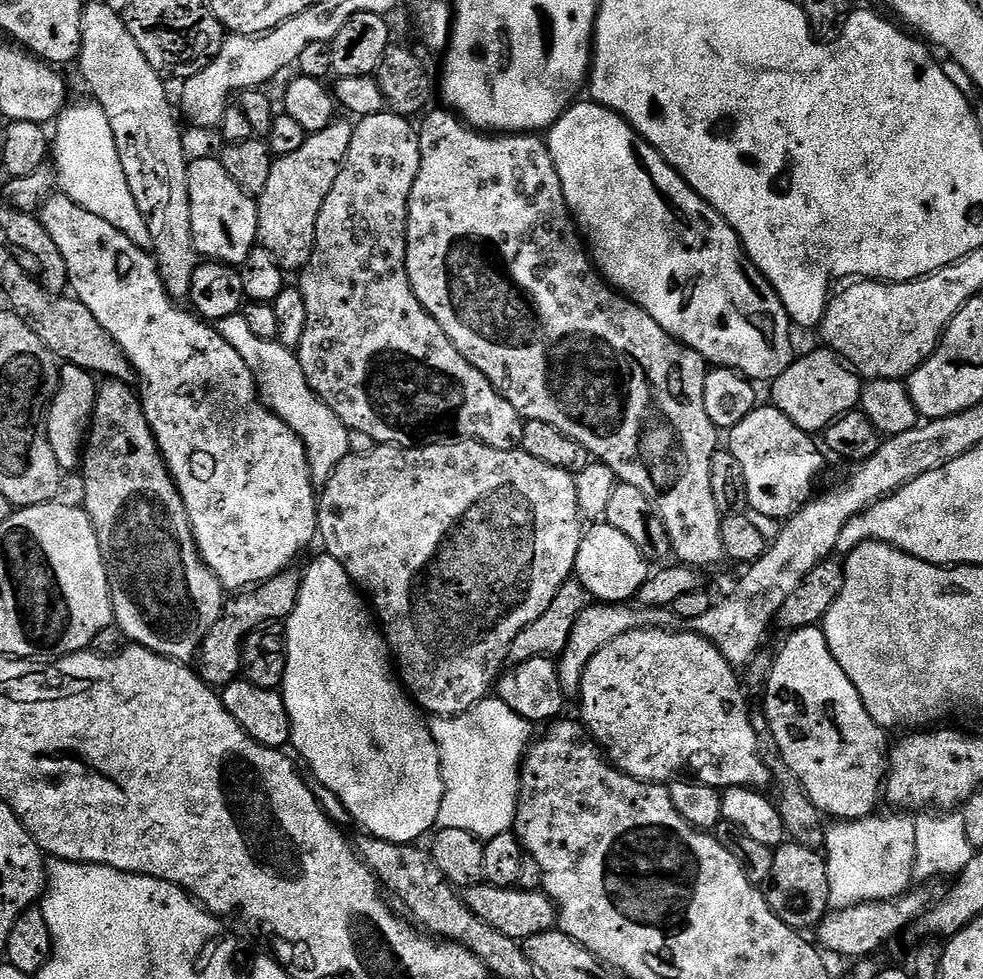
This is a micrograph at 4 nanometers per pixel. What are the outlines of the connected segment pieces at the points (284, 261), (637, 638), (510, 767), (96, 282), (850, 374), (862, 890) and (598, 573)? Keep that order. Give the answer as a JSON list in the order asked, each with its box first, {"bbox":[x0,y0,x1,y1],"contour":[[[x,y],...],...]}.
[{"bbox":[258,119,353,274],"contour":[[[347,119],[333,120],[326,130],[309,134],[301,148],[294,154],[277,156],[273,159],[270,179],[266,181],[266,190],[258,198],[258,234],[259,247],[270,250],[285,273],[296,274],[310,262],[310,254],[316,241],[318,214],[322,214],[322,202],[342,170],[342,162],[350,150],[350,138],[353,125]]]},{"bbox":[578,626,773,790],"contour":[[[660,626],[635,628],[629,632],[623,632],[618,638],[614,638],[606,646],[602,646],[590,658],[590,662],[584,668],[578,699],[580,699],[580,716],[589,736],[596,741],[602,749],[605,757],[613,768],[619,768],[627,776],[633,776],[639,780],[651,780],[653,782],[668,782],[673,779],[683,768],[689,768],[701,784],[708,784],[711,788],[723,790],[726,788],[748,787],[764,790],[773,783],[772,771],[762,762],[757,751],[757,739],[754,738],[754,726],[752,725],[752,712],[748,708],[748,700],[740,689],[740,680],[736,677],[737,669],[729,664],[726,657],[718,651],[704,636],[699,636],[694,630],[688,632],[663,632]]]},{"bbox":[431,698,533,842],"contour":[[[485,698],[472,708],[456,716],[442,716],[431,721],[432,737],[438,746],[440,769],[444,779],[442,810],[438,810],[436,828],[470,830],[487,842],[503,832],[513,831],[516,808],[520,804],[520,766],[533,739],[533,725],[522,719],[506,702],[498,698]]]},{"bbox":[38,194,318,590],"contour":[[[63,194],[53,195],[52,199],[47,200],[40,207],[38,215],[42,226],[46,226],[46,234],[50,234],[50,238],[54,238],[54,243],[58,246],[62,258],[66,258],[66,270],[71,291],[76,299],[86,306],[86,310],[90,310],[90,314],[94,314],[94,318],[98,318],[98,322],[102,322],[102,330],[106,330],[106,334],[110,334],[110,338],[114,338],[114,342],[118,342],[118,346],[122,346],[130,366],[136,372],[140,402],[144,406],[148,424],[152,427],[156,445],[164,455],[172,481],[176,483],[182,494],[182,502],[186,506],[186,514],[190,518],[192,533],[196,539],[200,557],[206,562],[206,566],[219,578],[220,585],[226,590],[232,590],[232,588],[248,590],[255,585],[274,579],[281,572],[289,571],[293,567],[292,563],[307,550],[308,543],[317,539],[318,488],[312,482],[312,467],[308,461],[306,446],[298,438],[298,434],[294,434],[294,430],[290,430],[288,423],[261,400],[260,391],[256,388],[256,379],[252,377],[250,366],[246,366],[246,362],[242,362],[242,354],[238,354],[238,350],[234,350],[234,346],[230,346],[230,342],[226,342],[226,338],[222,338],[222,334],[217,332],[209,321],[193,314],[187,307],[185,307],[186,309],[179,308],[176,305],[179,303],[162,282],[156,258],[151,251],[130,242],[130,238],[126,238],[126,234],[122,234],[114,226],[110,226],[110,222],[106,222],[106,218],[98,218],[98,214],[90,214],[90,210],[82,210],[82,206],[78,206],[78,202],[74,202]]]},{"bbox":[770,350,861,434],"contour":[[[828,350],[823,351],[812,352],[801,360],[800,357],[793,359],[792,365],[770,384],[771,403],[782,410],[794,426],[809,434],[823,433],[829,424],[853,411],[860,403],[861,377],[839,356]]]},{"bbox":[822,810,916,909],"contour":[[[900,810],[893,811],[891,814],[893,816],[873,814],[863,816],[860,820],[836,820],[827,825],[822,852],[828,866],[829,909],[849,908],[855,904],[863,904],[865,900],[894,900],[913,887],[916,816],[905,814]]]},{"bbox":[574,522,649,604],"contour":[[[596,522],[580,539],[574,576],[593,601],[605,604],[629,601],[630,596],[635,597],[639,593],[640,587],[647,582],[649,575],[648,557],[641,554],[638,546],[626,534],[622,534],[622,530],[614,530],[614,526],[606,522]]]}]

